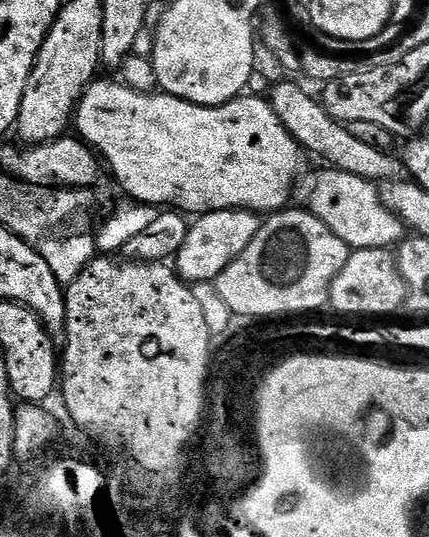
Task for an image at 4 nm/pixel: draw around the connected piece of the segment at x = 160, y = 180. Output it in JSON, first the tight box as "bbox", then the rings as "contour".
{"bbox":[74,80,302,216],"contour":[[[97,80],[85,90],[80,98],[80,104],[77,106],[74,115],[74,130],[79,137],[95,149],[97,155],[106,163],[107,169],[108,166],[112,169],[117,184],[125,190],[123,193],[135,202],[157,208],[175,208],[188,216],[204,216],[210,210],[255,210],[257,212],[268,210],[264,212],[279,212],[289,205],[294,194],[296,179],[302,173],[302,165],[300,166],[302,147],[294,141],[290,136],[290,132],[286,132],[282,120],[278,120],[271,101],[267,97],[248,97],[241,96],[235,98],[233,102],[227,102],[221,106],[199,106],[193,102],[183,102],[181,98],[175,98],[173,94],[134,92],[119,80],[113,80],[113,82]]]}

